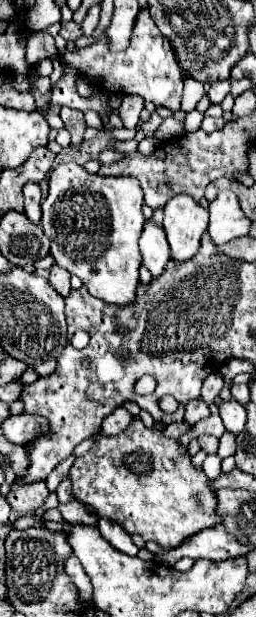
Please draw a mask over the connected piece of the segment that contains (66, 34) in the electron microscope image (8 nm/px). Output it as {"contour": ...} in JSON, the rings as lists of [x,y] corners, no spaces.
{"contour":[[[71,20],[71,22],[65,22],[65,24],[63,24],[63,28],[61,28],[59,34],[61,34],[65,40],[77,40],[79,36],[83,36],[83,30],[81,30],[79,24],[75,24],[75,22]]]}

